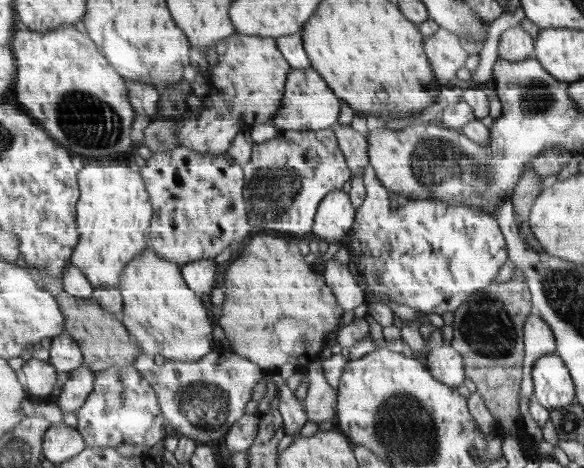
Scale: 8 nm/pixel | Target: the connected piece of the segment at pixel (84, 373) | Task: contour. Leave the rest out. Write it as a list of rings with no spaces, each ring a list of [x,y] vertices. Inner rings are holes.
[[[85,365],[67,375],[55,404],[62,411],[76,412],[95,390],[95,372]]]

